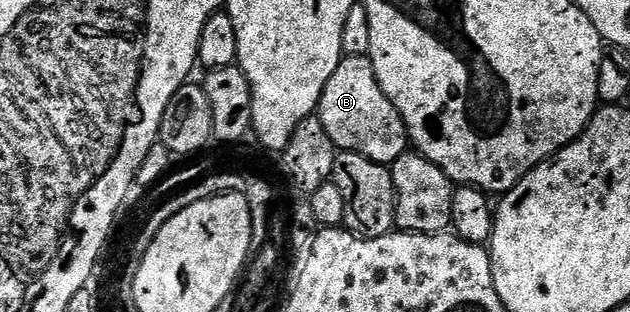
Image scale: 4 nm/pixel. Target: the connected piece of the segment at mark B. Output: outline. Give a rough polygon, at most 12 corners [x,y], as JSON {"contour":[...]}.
{"contour":[[367,56],[343,57],[316,116],[339,150],[407,153]]}

